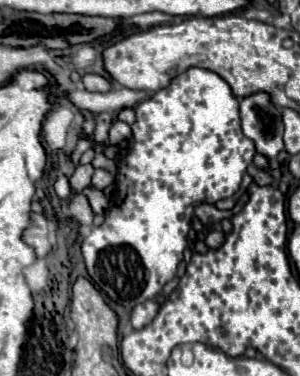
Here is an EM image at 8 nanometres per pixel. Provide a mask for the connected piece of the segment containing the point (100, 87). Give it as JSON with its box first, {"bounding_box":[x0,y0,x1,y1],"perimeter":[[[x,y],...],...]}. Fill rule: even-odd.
{"bounding_box":[82,74,110,92],"perimeter":[[[84,74],[82,82],[84,82],[84,88],[90,92],[108,92],[110,90],[110,82],[98,74]]]}

